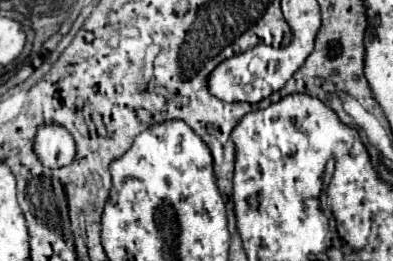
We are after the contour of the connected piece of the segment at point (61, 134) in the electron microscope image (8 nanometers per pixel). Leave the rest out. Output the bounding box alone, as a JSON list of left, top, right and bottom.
[35,125,75,169]

